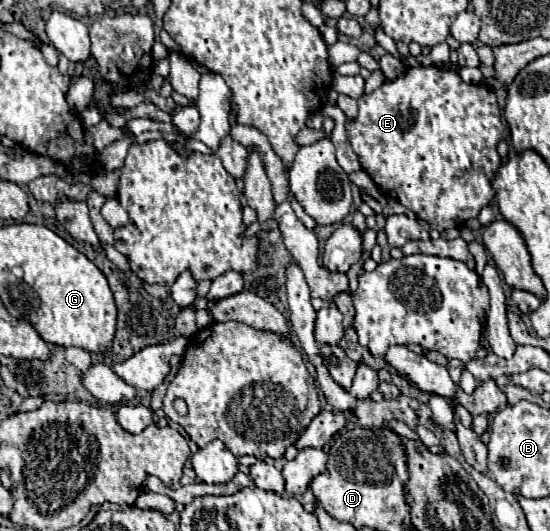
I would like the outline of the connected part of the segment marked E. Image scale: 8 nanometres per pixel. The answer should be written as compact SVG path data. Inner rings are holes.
M418 66L408 68L406 74L394 82L384 82L372 94L360 96L358 108L358 118L354 122L346 122L348 140L360 158L362 170L368 172L384 194L414 210L418 218L424 218L438 232L460 228L490 204L496 194L492 190L492 178L502 166L496 146L508 132L502 124L496 96L484 84L466 84L454 70Z

